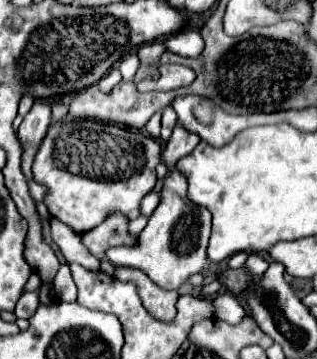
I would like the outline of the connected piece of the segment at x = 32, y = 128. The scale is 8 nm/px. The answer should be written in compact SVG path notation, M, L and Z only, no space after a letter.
M35 101L31 111L23 117L23 123L17 131L23 155L21 155L21 171L27 181L33 179L31 175L31 163L33 157L47 133L47 127L51 123L51 105L47 101Z

